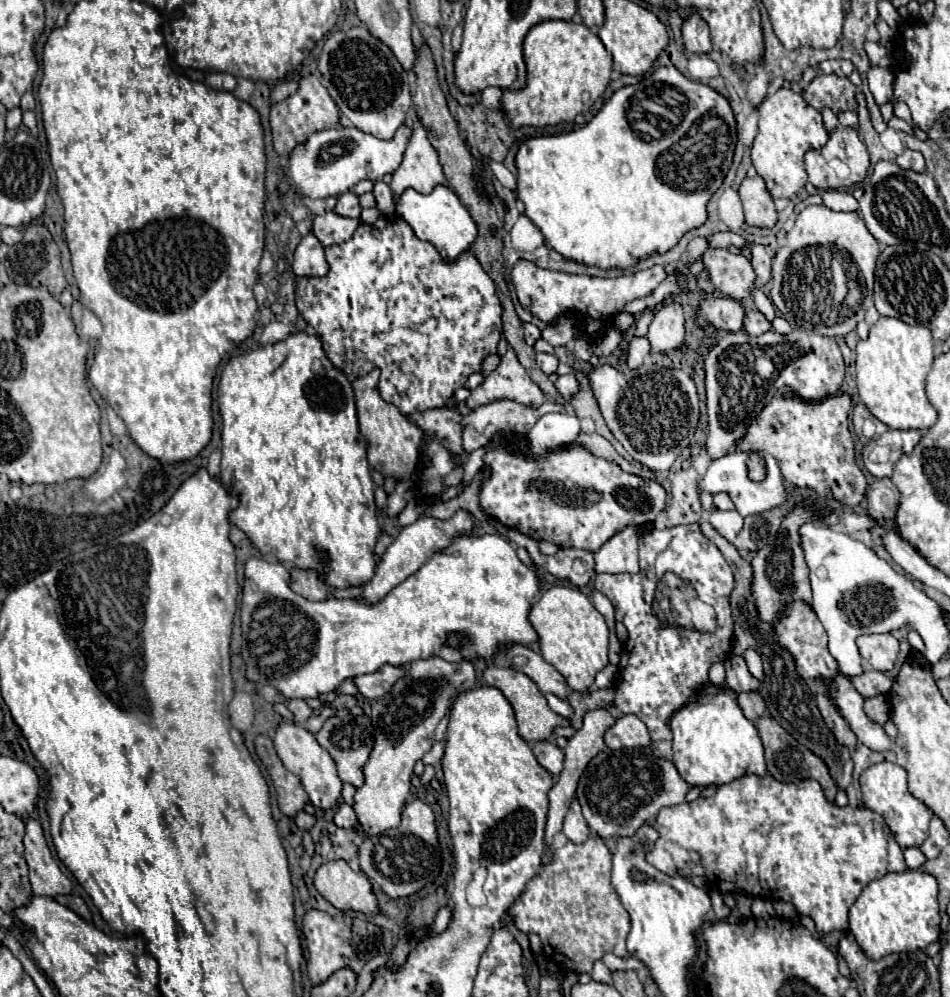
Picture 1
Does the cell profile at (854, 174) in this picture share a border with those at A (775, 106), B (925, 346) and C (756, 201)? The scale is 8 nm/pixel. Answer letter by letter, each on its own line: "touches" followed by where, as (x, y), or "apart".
A: touches (810, 150)
B: apart
C: apart

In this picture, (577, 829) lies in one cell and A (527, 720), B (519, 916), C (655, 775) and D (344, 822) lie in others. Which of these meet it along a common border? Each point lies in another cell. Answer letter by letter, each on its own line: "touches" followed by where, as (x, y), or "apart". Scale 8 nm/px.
A: apart
B: touches (580, 842)
C: touches (583, 814)
D: apart

